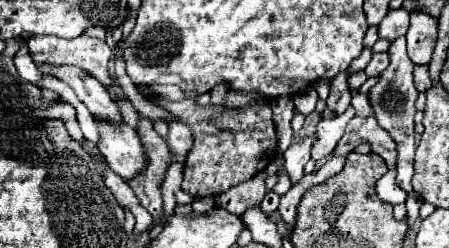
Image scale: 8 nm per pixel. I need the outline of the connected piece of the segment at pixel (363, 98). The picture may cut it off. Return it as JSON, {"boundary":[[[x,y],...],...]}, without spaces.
{"boundary":[[[361,92],[353,94],[351,104],[355,106],[357,114],[347,124],[345,134],[339,140],[339,144],[335,146],[333,154],[345,156],[345,154],[353,152],[359,144],[367,142],[367,144],[371,144],[371,152],[379,154],[389,168],[395,168],[395,162],[397,162],[395,160],[395,142],[389,138],[387,130],[383,130],[375,122],[375,112],[371,110],[371,102],[369,102],[367,94],[361,94]]]}

